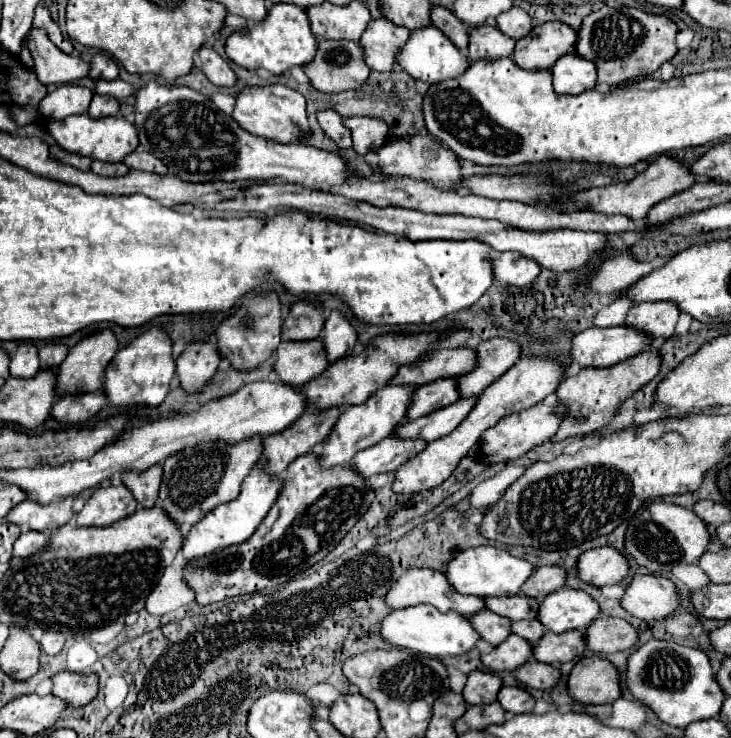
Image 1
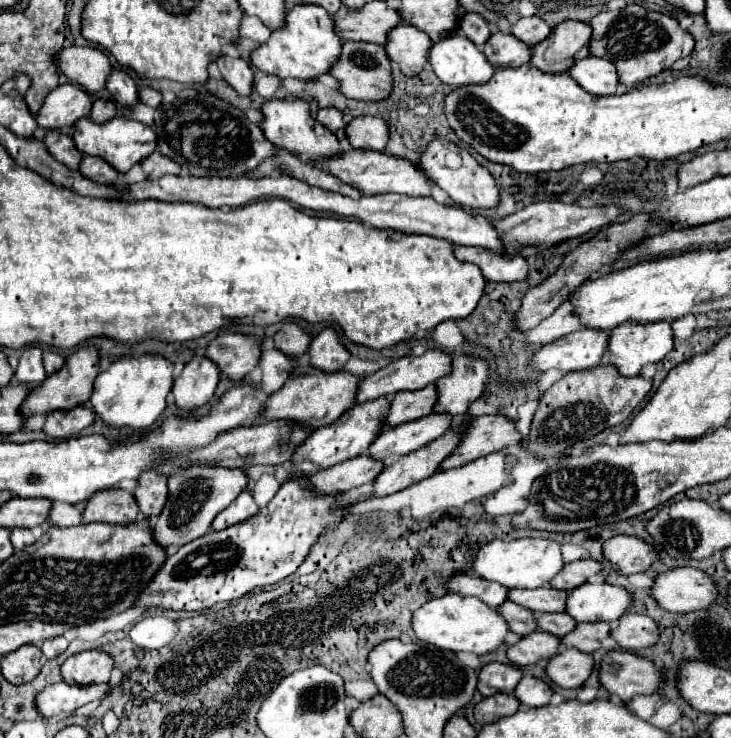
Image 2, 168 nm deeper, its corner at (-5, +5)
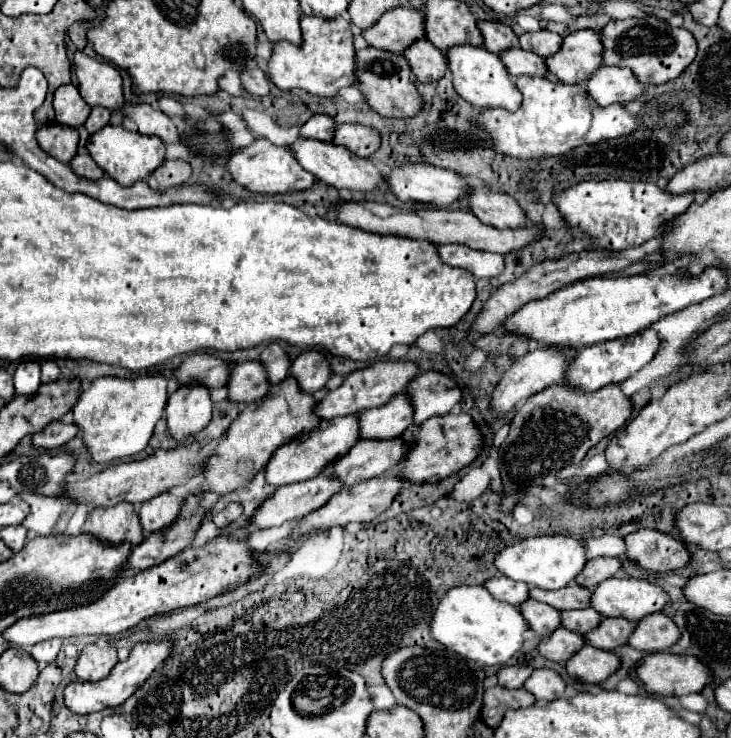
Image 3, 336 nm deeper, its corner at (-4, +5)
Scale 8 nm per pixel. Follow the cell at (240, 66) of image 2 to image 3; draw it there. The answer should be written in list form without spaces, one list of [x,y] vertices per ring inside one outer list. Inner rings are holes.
[[[249,67],[247,71],[241,73],[241,81],[243,81],[245,91],[249,91],[251,95],[257,95],[257,97],[269,95],[269,79],[261,69]]]

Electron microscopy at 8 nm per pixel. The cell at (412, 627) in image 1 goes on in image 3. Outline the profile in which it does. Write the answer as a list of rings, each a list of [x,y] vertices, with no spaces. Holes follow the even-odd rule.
[[[483,585],[449,589],[431,619],[431,635],[435,641],[481,665],[505,665],[521,649],[527,629],[529,625],[519,607],[497,601]]]

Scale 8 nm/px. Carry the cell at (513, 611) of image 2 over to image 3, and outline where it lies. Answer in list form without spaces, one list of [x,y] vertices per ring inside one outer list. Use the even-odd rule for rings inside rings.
[[[529,599],[527,603],[521,605],[521,611],[523,611],[523,617],[527,619],[527,623],[531,625],[531,629],[539,637],[551,635],[561,625],[561,611],[547,603]]]

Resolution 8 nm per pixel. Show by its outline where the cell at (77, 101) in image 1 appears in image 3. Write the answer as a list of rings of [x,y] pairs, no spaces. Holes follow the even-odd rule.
[[[61,85],[55,91],[55,121],[69,127],[79,127],[87,121],[91,107],[83,101],[79,89],[75,85]]]

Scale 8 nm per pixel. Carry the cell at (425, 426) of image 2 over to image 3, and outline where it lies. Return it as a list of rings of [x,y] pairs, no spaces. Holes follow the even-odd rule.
[[[389,439],[383,443],[355,443],[343,457],[339,457],[329,475],[339,479],[345,487],[355,485],[357,481],[367,481],[373,477],[385,475],[403,459],[407,453],[407,445],[403,439]]]

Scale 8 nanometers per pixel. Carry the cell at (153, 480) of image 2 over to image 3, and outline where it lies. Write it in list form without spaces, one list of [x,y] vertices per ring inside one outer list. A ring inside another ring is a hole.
[[[169,491],[145,501],[139,511],[143,531],[149,535],[153,531],[161,531],[165,527],[171,527],[179,517],[179,509],[181,509],[179,499]]]

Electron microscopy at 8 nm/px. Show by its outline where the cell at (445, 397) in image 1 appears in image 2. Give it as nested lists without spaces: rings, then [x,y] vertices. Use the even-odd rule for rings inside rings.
[[[436,385],[424,387],[420,391],[400,391],[392,399],[392,407],[386,417],[386,425],[396,427],[400,423],[426,417],[434,411],[436,401],[438,401]]]

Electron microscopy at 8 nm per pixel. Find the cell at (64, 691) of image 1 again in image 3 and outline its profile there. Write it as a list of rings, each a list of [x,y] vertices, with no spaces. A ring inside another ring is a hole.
[[[87,645],[77,661],[75,673],[81,681],[99,681],[111,673],[117,663],[117,649],[113,645]]]

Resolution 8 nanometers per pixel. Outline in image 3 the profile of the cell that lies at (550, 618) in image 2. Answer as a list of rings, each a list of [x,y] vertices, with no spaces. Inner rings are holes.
[[[575,609],[575,611],[563,611],[563,627],[575,631],[575,633],[589,633],[601,623],[603,615],[599,615],[595,609]]]

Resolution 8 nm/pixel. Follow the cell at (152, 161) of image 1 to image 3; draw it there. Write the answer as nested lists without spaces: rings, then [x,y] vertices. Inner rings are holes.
[[[165,161],[165,165],[161,165],[147,179],[147,183],[151,189],[161,191],[161,189],[183,185],[189,177],[191,177],[191,165],[187,161]]]

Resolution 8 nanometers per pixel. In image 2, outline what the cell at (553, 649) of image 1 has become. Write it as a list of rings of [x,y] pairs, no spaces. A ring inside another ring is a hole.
[[[578,623],[574,631],[570,631],[568,635],[560,637],[560,645],[562,647],[574,647],[582,653],[594,653],[596,649],[600,649],[600,643],[604,637],[608,637],[612,625],[610,623]]]

